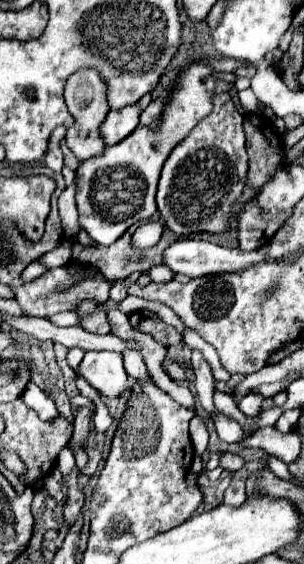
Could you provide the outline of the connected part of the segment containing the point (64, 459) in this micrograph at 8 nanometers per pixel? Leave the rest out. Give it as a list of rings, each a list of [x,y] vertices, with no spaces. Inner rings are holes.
[[[64,447],[64,449],[60,451],[60,455],[58,455],[58,469],[60,469],[62,475],[66,477],[66,475],[72,471],[72,467],[74,467],[74,453],[72,453],[72,449]]]

